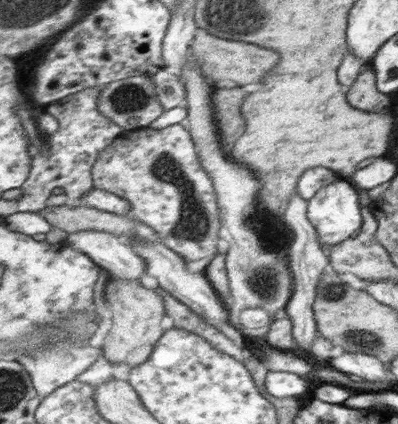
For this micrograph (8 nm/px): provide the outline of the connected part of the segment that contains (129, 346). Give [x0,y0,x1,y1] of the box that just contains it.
[105,277,172,367]

